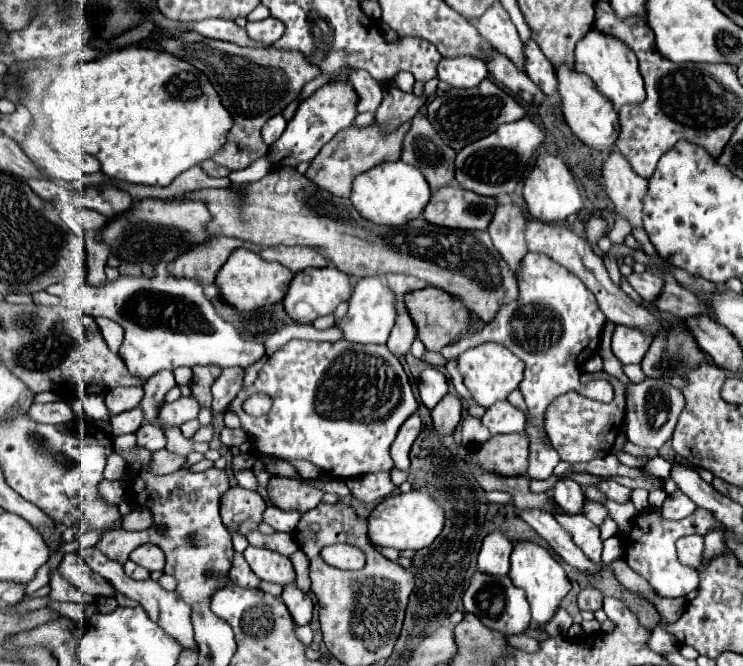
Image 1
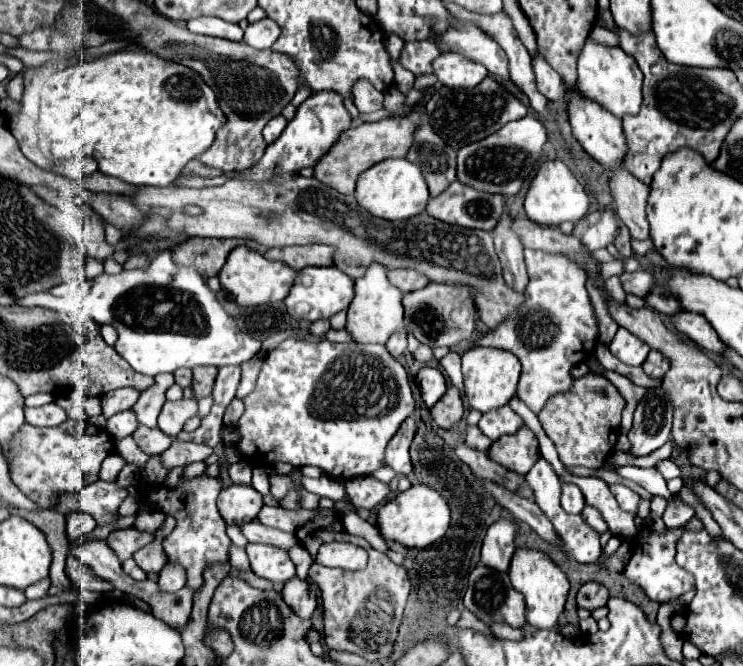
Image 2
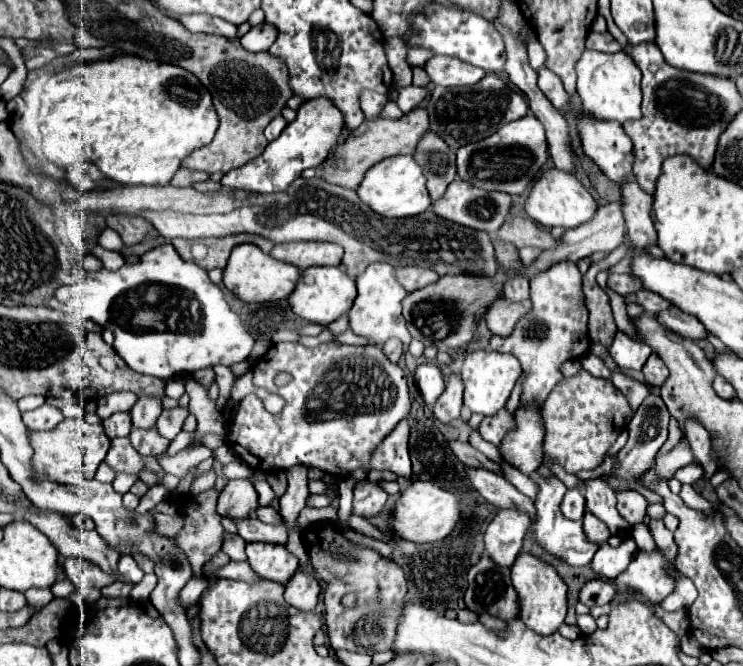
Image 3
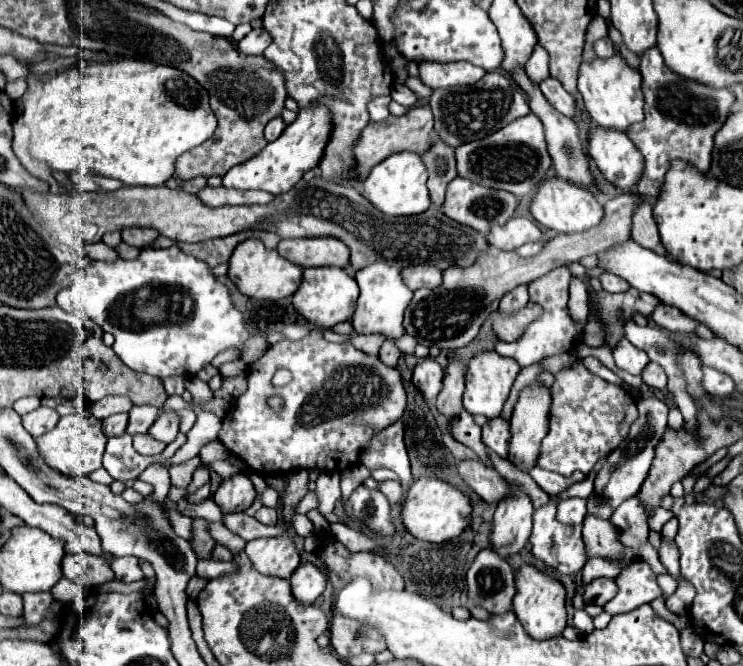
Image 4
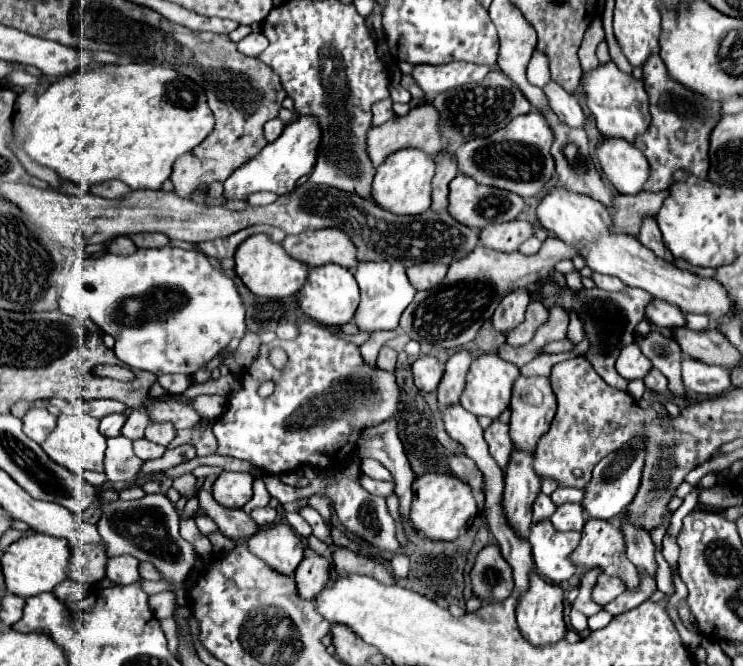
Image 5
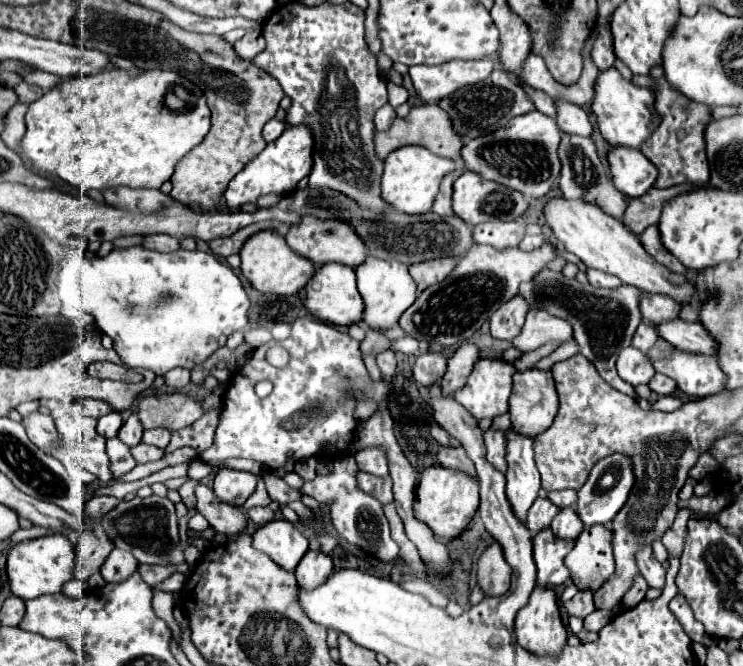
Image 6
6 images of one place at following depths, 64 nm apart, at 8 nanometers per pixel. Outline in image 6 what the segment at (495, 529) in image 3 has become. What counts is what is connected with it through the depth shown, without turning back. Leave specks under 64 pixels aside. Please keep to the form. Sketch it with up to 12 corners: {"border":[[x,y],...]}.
{"border":[[508,430],[506,496],[526,522],[540,474],[532,440]]}

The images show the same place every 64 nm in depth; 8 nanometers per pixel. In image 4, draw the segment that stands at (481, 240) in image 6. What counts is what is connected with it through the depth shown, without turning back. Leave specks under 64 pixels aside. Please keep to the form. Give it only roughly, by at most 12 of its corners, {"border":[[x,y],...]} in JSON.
{"border":[[530,218],[494,226],[488,242],[498,250],[516,250],[546,238]]}

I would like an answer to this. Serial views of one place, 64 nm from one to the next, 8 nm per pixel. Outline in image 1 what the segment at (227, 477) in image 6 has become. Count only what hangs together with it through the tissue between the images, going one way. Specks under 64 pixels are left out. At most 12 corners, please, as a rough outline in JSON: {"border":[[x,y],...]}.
{"border":[[234,486],[222,496],[220,514],[230,532],[258,530],[266,502]]}

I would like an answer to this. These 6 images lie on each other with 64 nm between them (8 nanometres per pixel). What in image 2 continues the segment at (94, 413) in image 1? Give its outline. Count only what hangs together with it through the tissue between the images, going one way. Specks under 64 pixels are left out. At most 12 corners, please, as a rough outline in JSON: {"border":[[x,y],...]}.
{"border":[[86,396],[82,408],[88,416],[100,416],[98,396]]}

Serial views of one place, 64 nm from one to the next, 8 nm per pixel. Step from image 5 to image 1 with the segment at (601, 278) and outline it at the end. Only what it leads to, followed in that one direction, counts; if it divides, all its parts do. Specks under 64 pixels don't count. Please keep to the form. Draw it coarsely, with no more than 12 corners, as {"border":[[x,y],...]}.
{"border":[[646,270],[628,276],[644,302],[660,296],[662,274]]}

